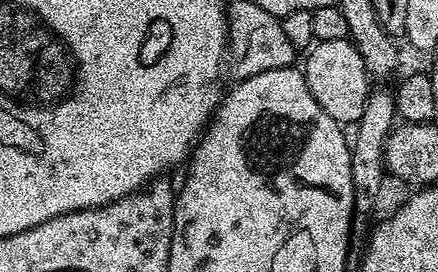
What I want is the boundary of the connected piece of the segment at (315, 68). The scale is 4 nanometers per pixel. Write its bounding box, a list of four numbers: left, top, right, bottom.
[301,38,373,124]

